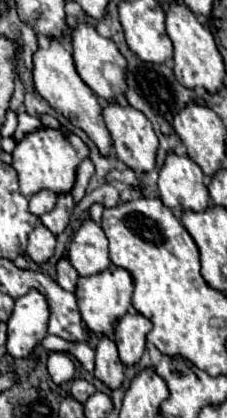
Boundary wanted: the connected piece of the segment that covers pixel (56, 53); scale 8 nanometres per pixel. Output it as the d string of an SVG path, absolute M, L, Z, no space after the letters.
M52 38L48 50L38 50L34 54L34 86L36 86L38 94L58 114L62 114L72 126L82 128L90 136L90 140L98 146L102 156L110 156L112 154L112 136L106 130L104 120L102 120L102 104L100 104L98 96L78 76L78 72L74 68L74 60L72 60L70 52L62 46L60 40Z

